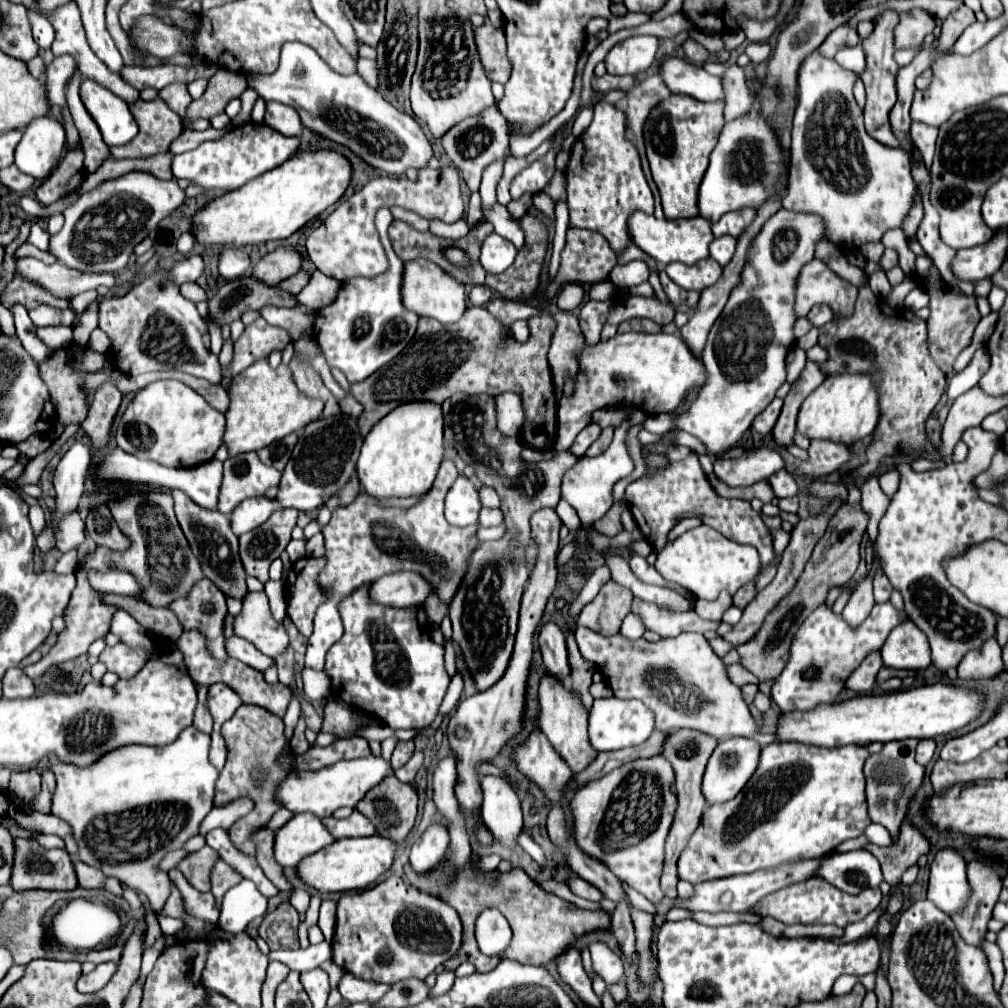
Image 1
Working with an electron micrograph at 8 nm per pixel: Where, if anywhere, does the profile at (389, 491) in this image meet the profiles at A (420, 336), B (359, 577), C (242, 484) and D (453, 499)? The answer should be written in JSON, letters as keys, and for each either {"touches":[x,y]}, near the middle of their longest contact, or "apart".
{"A":{"touches":[401,405]},"B":{"touches":[370,496]},"C":"apart","D":"apart"}

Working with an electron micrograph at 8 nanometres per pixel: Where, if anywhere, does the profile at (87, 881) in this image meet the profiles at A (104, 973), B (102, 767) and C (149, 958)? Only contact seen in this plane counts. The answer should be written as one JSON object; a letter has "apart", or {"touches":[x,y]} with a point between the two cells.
{"A":"apart","B":{"touches":[101,870]},"C":"apart"}

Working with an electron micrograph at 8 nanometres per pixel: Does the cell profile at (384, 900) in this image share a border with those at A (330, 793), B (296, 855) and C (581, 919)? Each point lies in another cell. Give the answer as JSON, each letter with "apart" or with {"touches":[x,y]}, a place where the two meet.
{"A":"apart","B":"apart","C":{"touches":[457,916]}}

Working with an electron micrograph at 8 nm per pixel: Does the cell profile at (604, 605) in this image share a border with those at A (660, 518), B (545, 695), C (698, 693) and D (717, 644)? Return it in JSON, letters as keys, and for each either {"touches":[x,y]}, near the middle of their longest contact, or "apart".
{"A":"apart","B":"apart","C":{"touches":[596,632]},"D":"apart"}

